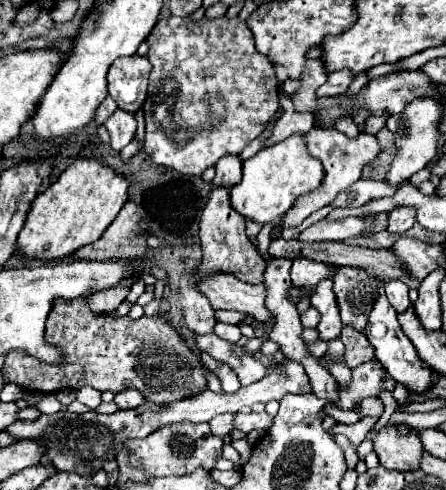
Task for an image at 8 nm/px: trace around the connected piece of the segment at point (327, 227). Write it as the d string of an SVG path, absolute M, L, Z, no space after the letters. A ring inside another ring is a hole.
M380 213L368 219L360 219L360 217L344 217L338 221L332 221L328 217L320 219L318 223L310 225L308 229L304 229L296 239L304 241L304 243L316 243L316 241L344 241L348 237L360 235L366 227L370 227L374 223L376 231L384 231L388 225L388 215Z

